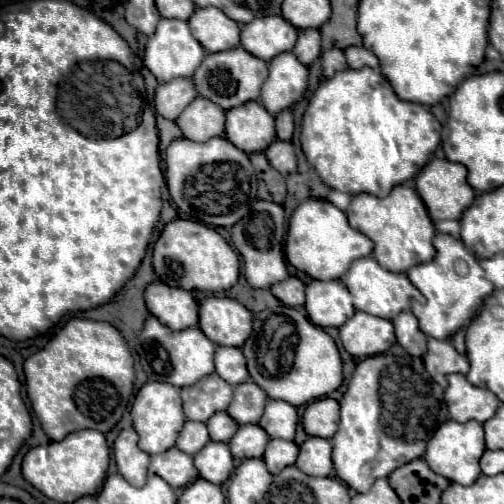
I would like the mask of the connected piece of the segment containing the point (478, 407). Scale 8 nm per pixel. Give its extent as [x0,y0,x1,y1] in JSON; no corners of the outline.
[444,374,500,424]

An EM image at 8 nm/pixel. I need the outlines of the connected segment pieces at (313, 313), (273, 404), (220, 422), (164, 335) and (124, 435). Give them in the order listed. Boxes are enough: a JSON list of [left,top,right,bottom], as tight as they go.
[[306,280,354,326],[260,400,298,440],[206,412,238,442],[136,314,216,388],[114,428,150,488]]

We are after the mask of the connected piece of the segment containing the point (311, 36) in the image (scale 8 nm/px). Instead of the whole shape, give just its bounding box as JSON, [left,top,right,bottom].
[292,28,320,64]

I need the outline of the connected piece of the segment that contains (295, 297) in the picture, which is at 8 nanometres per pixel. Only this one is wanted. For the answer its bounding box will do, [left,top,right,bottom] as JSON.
[272,276,304,306]

